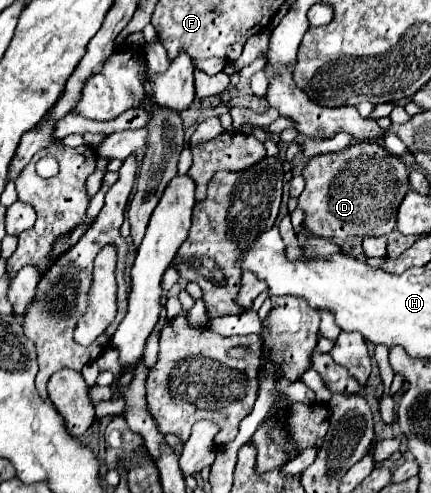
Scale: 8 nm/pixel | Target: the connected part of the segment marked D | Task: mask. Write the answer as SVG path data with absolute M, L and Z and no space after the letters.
M358 141L350 147L312 157L302 177L306 189L298 197L298 209L304 211L308 235L322 239L380 237L396 229L396 209L408 191L408 167L372 141Z

